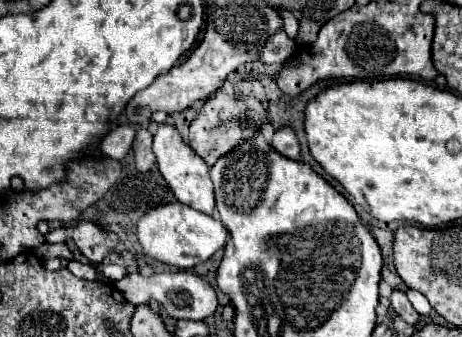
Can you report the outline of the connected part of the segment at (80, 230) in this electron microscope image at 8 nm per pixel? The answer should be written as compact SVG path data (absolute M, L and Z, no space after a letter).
M78 221L74 227L60 227L46 235L48 243L66 243L68 239L72 239L82 255L86 255L92 263L102 263L110 253L110 247L118 243L118 237L114 233L102 231L90 221Z

